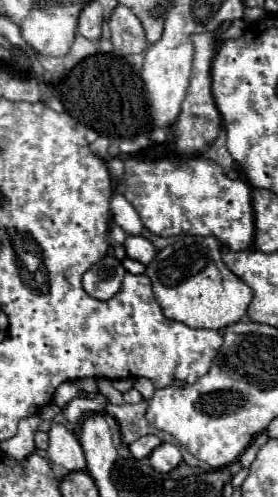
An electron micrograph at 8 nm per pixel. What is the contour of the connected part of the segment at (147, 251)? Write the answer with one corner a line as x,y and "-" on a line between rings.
129,235
127,239
125,239
125,251
127,251
127,255
131,257
131,259
135,259
135,261
141,261
143,265
147,265
153,257
155,257
155,247
153,247
153,243
151,241
147,241
145,237
141,237
141,235

